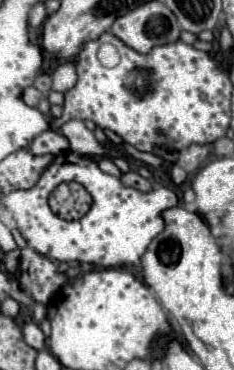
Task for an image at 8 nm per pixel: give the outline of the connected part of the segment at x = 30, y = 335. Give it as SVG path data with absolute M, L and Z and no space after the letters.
M26 323L26 325L22 327L22 333L24 333L26 343L28 343L32 349L36 349L36 351L46 349L46 335L42 333L42 329L40 329L36 323Z

